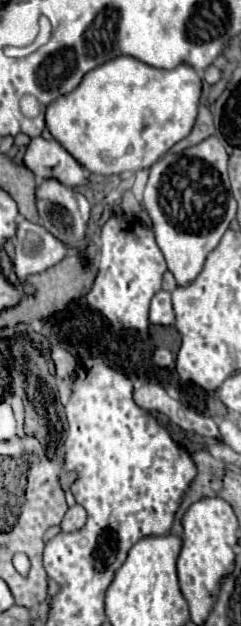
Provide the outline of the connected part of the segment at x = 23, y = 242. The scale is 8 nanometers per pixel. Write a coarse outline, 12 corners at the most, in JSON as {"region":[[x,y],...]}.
{"region":[[18,219],[16,275],[54,267],[68,247],[40,223]]}

